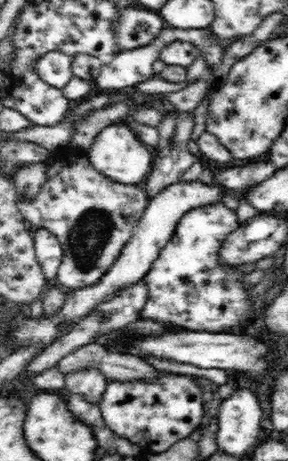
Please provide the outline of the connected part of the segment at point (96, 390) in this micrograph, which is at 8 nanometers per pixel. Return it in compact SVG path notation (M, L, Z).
M93 368L81 369L80 371L69 373L65 377L65 394L78 393L82 395L91 404L99 405L101 395L105 393L108 387L108 380L99 370Z

